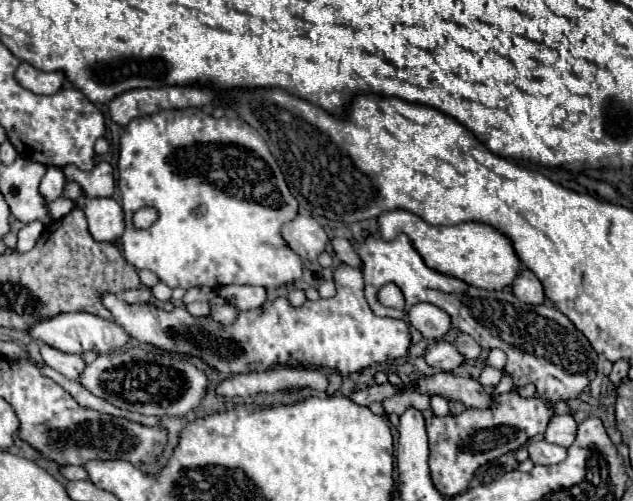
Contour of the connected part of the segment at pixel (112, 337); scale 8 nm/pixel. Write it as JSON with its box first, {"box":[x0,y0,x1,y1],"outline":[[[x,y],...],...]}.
{"box":[27,312,129,354],"outline":[[[65,312],[61,316],[53,316],[49,320],[39,320],[37,324],[33,324],[33,328],[27,330],[27,334],[37,342],[49,344],[67,354],[83,354],[89,350],[93,350],[97,354],[105,354],[105,352],[121,348],[129,342],[129,336],[123,332],[121,326],[117,326],[111,320],[103,320],[99,316],[87,314],[87,312]]]}

